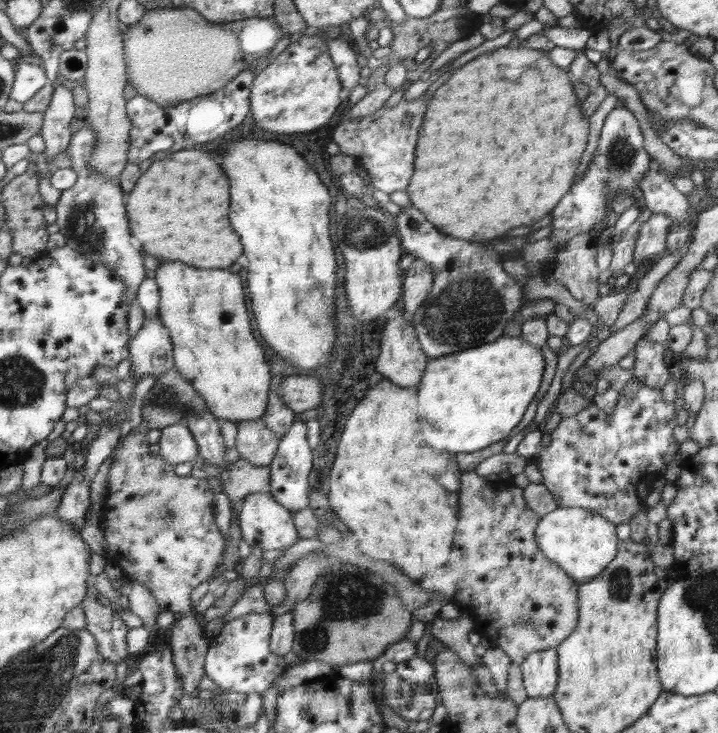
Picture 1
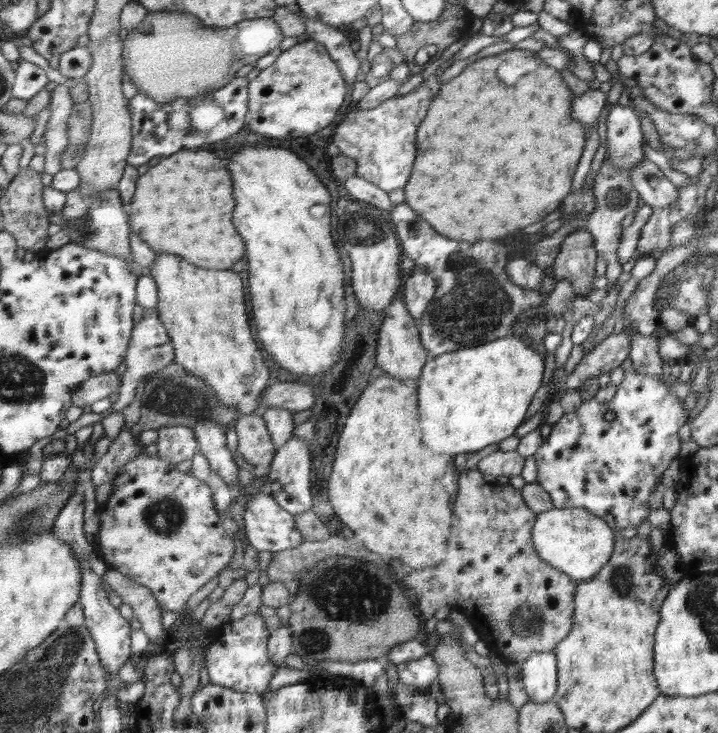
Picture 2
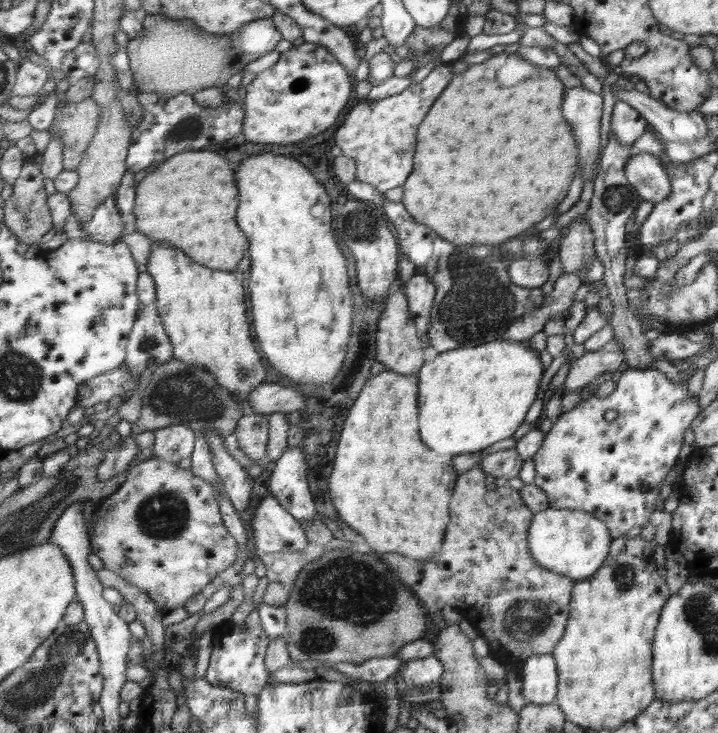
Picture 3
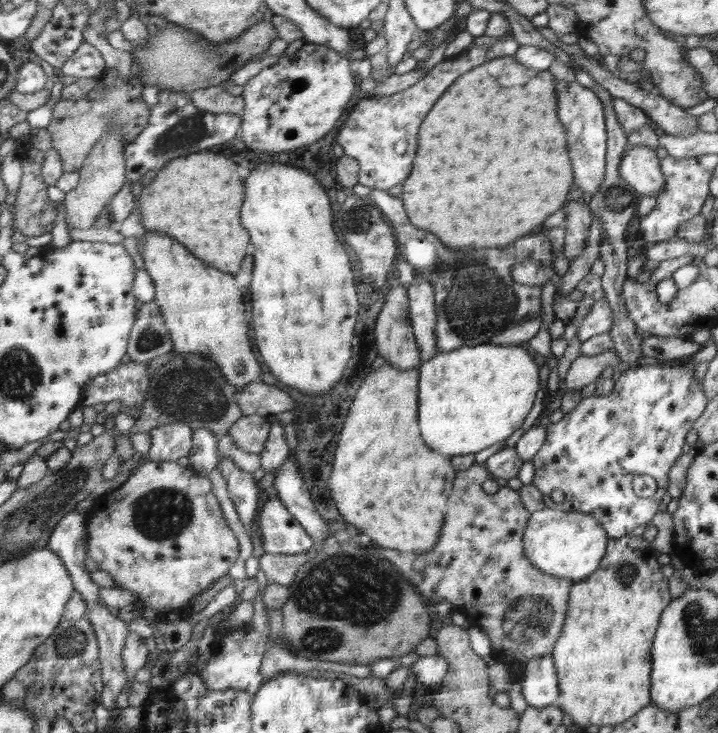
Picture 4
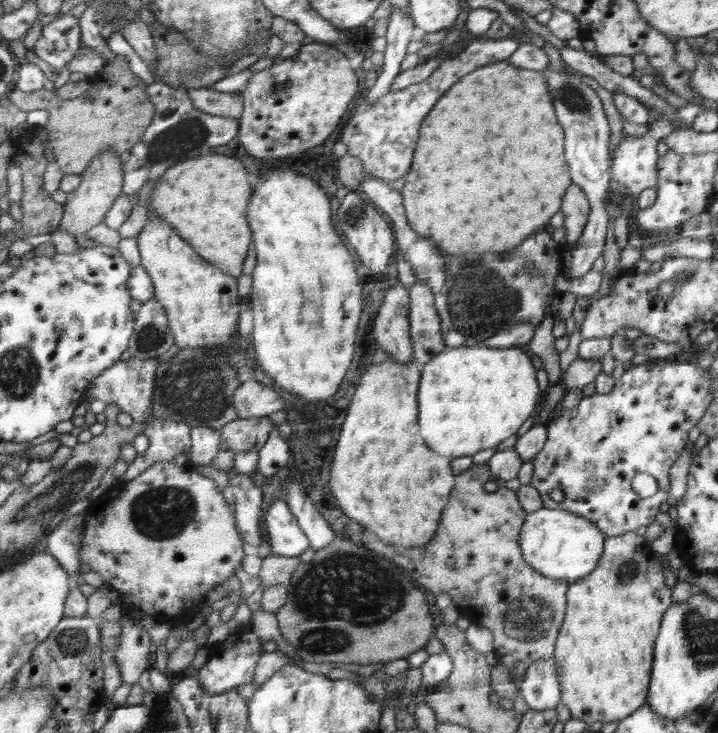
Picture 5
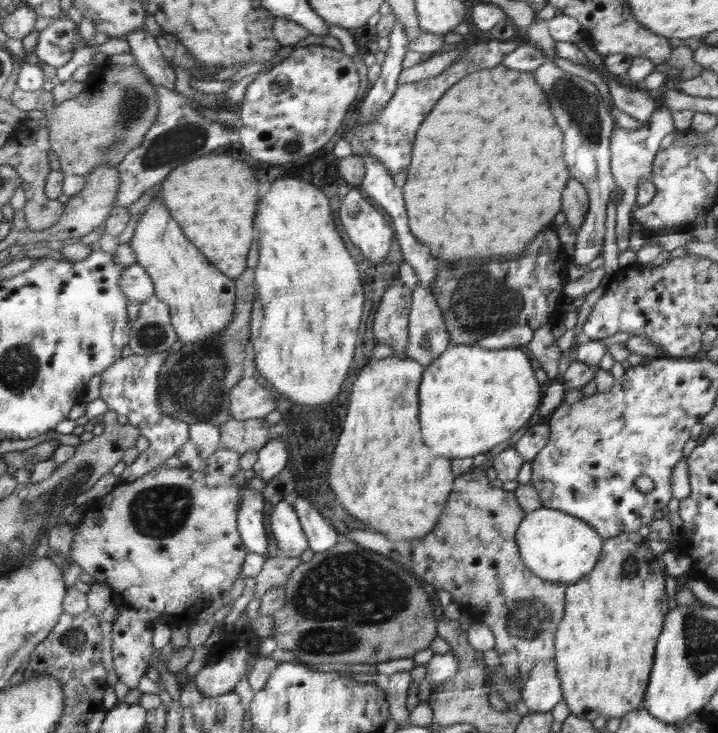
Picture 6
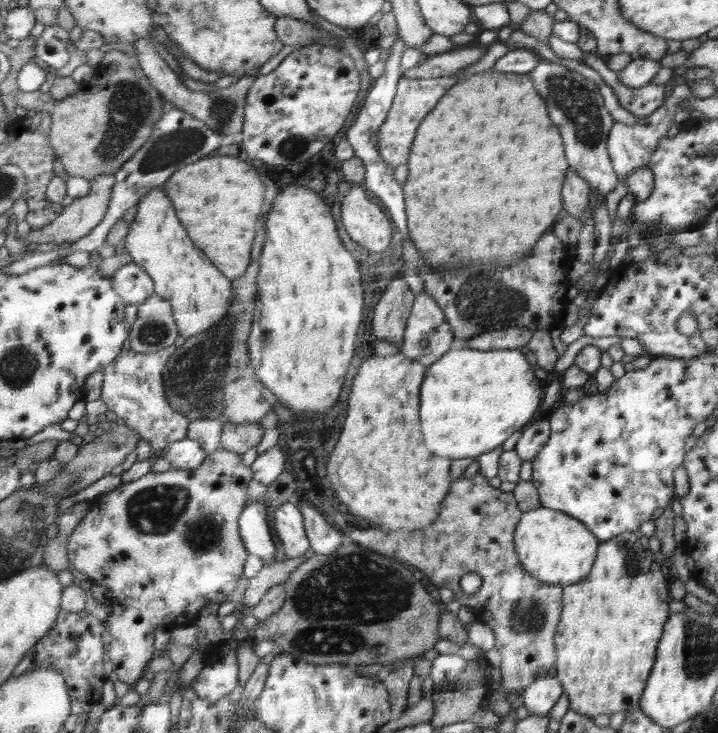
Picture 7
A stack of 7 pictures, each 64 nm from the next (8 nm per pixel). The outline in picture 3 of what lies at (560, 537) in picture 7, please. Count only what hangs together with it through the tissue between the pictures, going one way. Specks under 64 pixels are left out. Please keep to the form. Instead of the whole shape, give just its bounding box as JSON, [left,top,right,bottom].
[529,507,612,582]

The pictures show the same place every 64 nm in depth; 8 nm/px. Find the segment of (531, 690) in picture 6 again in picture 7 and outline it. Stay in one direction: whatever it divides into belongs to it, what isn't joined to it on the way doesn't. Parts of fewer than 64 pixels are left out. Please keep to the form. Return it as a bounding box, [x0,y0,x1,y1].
[523,669,564,716]

